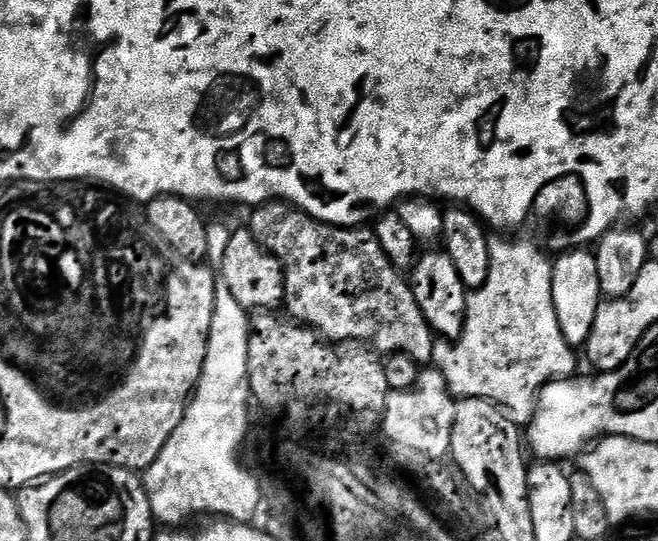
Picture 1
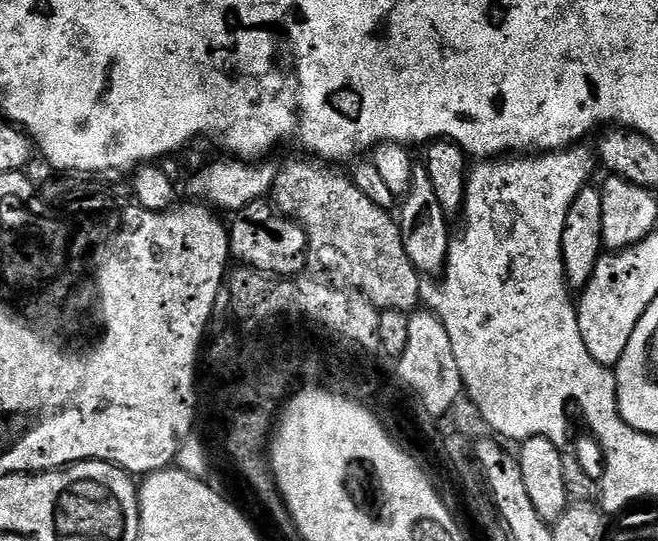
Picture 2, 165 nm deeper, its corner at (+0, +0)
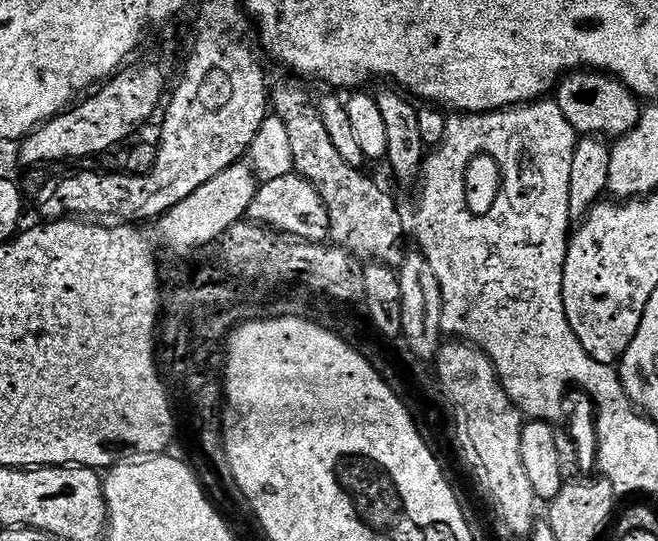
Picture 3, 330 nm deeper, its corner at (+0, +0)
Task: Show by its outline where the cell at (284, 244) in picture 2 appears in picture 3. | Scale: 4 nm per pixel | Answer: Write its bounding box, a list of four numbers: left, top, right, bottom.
[247,171,331,244]

